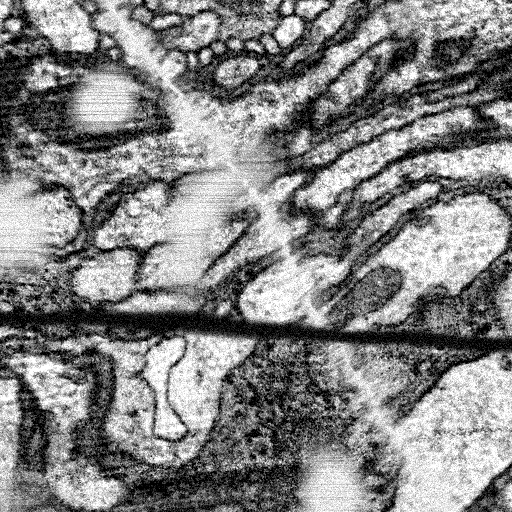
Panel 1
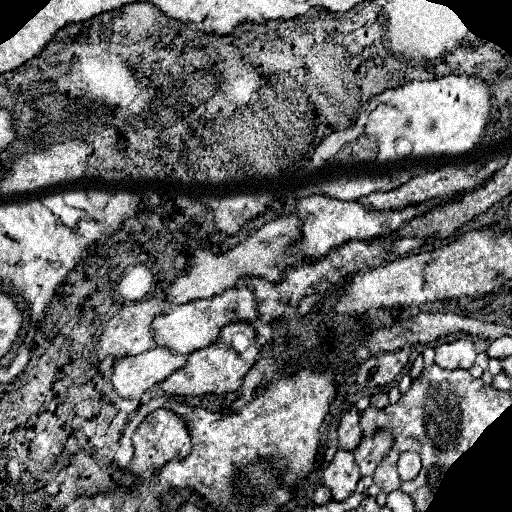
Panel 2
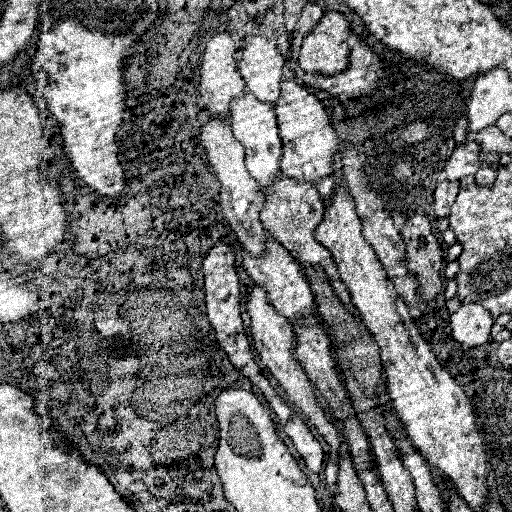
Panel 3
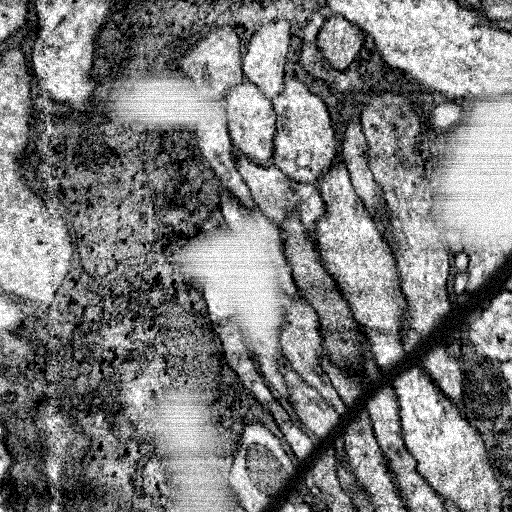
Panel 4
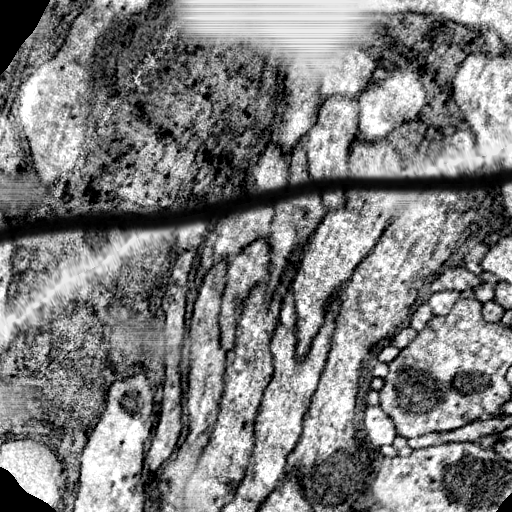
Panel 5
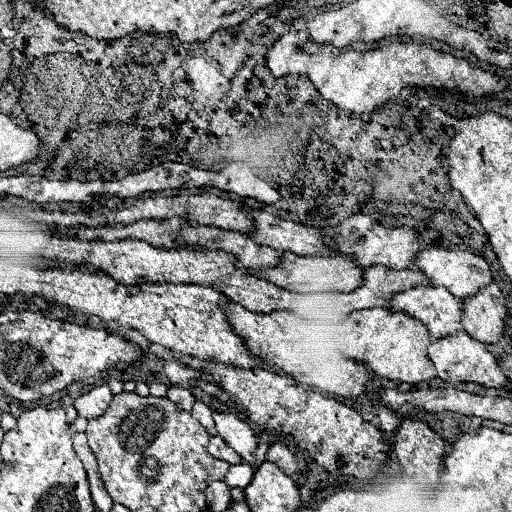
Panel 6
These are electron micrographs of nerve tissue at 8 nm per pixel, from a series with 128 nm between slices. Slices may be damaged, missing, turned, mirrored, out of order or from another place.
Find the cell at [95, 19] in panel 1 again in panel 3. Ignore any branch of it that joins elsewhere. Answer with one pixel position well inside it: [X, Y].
[509, 124]

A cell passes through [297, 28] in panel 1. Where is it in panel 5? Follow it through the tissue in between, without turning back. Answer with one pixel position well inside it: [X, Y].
[381, 431]

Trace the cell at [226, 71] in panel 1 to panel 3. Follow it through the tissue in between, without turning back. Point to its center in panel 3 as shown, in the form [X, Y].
[424, 256]

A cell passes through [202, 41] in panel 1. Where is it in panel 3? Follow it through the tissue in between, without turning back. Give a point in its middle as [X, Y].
[485, 177]

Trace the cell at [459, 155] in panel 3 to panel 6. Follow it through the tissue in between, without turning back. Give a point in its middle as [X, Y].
[240, 437]

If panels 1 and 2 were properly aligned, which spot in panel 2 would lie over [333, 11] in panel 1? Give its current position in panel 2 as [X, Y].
[494, 339]

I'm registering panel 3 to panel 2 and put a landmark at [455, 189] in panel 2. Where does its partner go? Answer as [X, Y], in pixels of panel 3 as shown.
[374, 429]

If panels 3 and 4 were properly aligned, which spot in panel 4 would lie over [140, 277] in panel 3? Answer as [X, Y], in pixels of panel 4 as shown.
[146, 284]

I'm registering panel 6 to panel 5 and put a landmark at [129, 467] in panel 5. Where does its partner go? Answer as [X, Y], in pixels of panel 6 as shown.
[10, 164]

